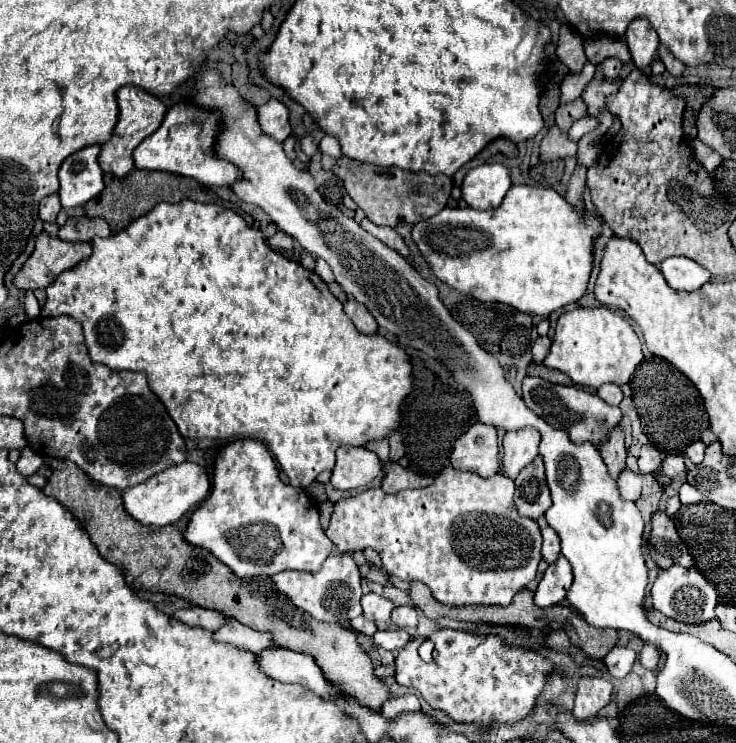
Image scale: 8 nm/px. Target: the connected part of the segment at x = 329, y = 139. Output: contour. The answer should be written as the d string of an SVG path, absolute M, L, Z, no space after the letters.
M324 136L324 138L322 138L322 142L318 144L318 148L320 148L320 152L322 152L322 154L330 154L332 158L342 156L340 142L338 142L338 138L334 138L334 136Z

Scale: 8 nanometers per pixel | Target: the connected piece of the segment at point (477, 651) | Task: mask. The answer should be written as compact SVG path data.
M438 630L430 636L430 640L434 642L434 652L432 652L432 660L424 662L418 654L418 648L422 644L422 640L414 640L408 642L396 656L396 682L400 686L406 688L414 688L418 690L424 700L436 708L436 710L444 710L452 720L456 722L514 722L524 718L526 714L530 714L536 696L540 694L540 690L544 688L544 680L546 676L552 672L552 662L538 656L536 652L530 652L526 648L508 648L502 644L502 640L498 636L474 636L468 632L460 632L460 630Z

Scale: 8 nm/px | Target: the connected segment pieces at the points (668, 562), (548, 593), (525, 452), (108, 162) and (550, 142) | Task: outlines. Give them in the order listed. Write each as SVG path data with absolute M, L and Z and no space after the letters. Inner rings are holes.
M660 510L652 512L650 528L652 528L648 536L650 556L658 568L666 570L670 566L684 566L684 568L694 566L694 558L690 556L686 544L680 540L676 526L672 518L666 516L666 512Z
M558 556L554 564L548 566L544 572L542 582L538 584L538 590L534 594L534 602L540 608L550 608L560 604L566 598L568 588L572 586L572 566L564 556Z
M534 428L508 432L502 438L502 472L514 480L518 472L538 456L538 442L540 434Z
M126 86L126 88L120 88L118 94L116 94L116 100L118 100L118 108L120 108L120 114L118 114L118 124L114 128L114 134L112 138L102 144L102 152L100 152L100 168L104 172L112 172L114 176L118 178L124 178L128 176L128 172L134 168L134 160L132 160L132 154L136 150L136 146L150 134L154 134L160 124L162 124L162 118L164 118L164 112L166 112L166 106L152 94L148 94L146 90L142 88L136 88L136 86Z
M556 126L548 130L540 144L540 160L556 160L556 158L570 158L576 156L576 142L568 138L568 134L562 134Z

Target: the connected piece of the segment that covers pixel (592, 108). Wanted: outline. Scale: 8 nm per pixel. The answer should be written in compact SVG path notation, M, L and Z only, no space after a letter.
M594 78L582 92L582 98L588 106L588 116L594 116L600 120L600 124L614 124L614 116L608 112L606 96L618 90L616 80L598 80Z

